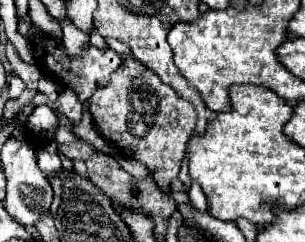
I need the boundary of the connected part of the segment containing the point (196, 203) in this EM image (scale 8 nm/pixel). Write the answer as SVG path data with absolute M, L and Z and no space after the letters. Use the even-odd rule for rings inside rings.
M195 181L192 182L188 195L194 207L196 207L200 211L207 210L207 199L205 195L203 194L201 187L199 186L197 182Z

